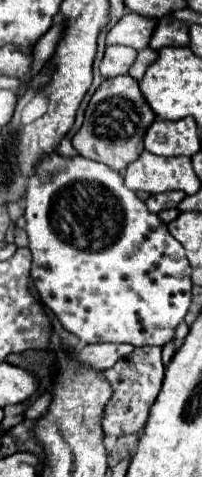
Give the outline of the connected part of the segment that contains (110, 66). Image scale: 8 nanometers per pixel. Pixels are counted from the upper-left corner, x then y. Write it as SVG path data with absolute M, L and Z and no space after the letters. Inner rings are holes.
M106 45L104 59L100 63L100 73L104 77L116 77L116 75L126 75L130 65L134 63L138 51L132 47L124 45Z

